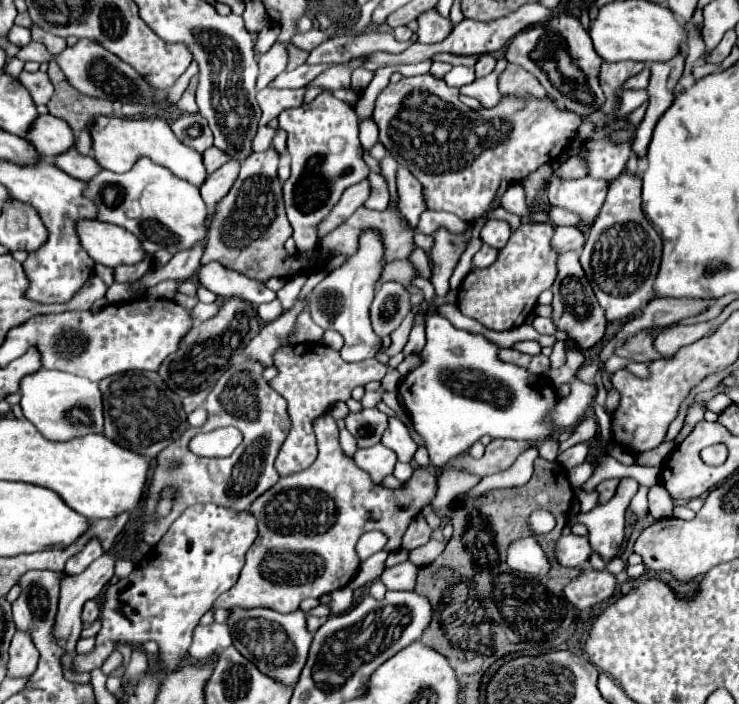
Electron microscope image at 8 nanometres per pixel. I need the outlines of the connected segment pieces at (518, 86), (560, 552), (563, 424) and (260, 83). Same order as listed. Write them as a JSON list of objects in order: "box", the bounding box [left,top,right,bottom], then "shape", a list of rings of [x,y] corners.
[{"box":[499,63,549,99],"shape":[[[511,63],[499,75],[499,91],[503,95],[517,95],[517,97],[527,97],[527,95],[533,95],[539,99],[549,97],[547,91],[541,87],[541,83],[531,73]]]},{"box":[555,535,591,567],"shape":[[[561,535],[555,543],[555,559],[563,567],[583,567],[591,555],[591,545],[585,537]]]},{"box":[553,379,597,429],"shape":[[[575,379],[571,383],[571,395],[565,399],[559,399],[557,413],[553,413],[553,417],[557,417],[559,429],[575,427],[581,421],[581,417],[585,415],[585,411],[591,407],[595,395],[597,395],[595,385],[587,385],[579,379]]]},{"box":[257,43,287,89],"shape":[[[275,43],[265,55],[259,57],[259,75],[257,75],[257,89],[265,89],[281,71],[285,71],[287,53],[285,45]]]}]

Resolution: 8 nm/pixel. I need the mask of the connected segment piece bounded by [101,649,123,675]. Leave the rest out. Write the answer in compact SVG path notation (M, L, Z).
M115 649L115 651L109 655L109 659L101 665L101 671L103 671L105 675L109 675L111 671L115 671L115 669L121 665L121 659L123 659L123 657L121 657L121 653Z

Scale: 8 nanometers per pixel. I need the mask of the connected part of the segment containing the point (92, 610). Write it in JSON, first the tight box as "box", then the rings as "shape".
{"box":[83,601,101,623],"shape":[[[87,601],[85,603],[85,609],[83,609],[83,621],[85,623],[93,623],[99,617],[99,613],[101,613],[99,603],[97,601]]]}

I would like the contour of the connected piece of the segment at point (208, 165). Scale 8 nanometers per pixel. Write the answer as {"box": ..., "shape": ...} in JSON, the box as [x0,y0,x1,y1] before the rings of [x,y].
{"box":[203,147,229,175],"shape":[[[209,147],[203,153],[203,165],[207,169],[207,175],[211,175],[215,169],[219,169],[221,165],[225,165],[229,161],[229,157],[225,157],[225,153],[221,153],[217,147]]]}

